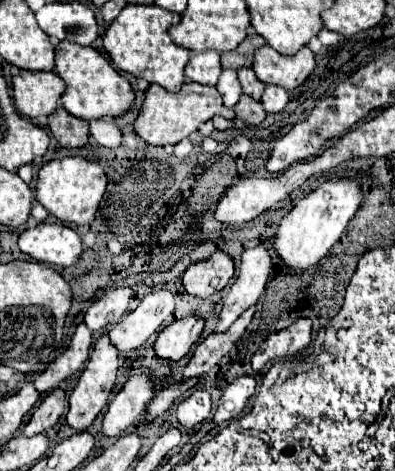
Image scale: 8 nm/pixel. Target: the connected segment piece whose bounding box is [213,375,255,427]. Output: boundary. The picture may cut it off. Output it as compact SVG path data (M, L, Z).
M239 375L235 381L231 381L221 397L223 403L227 403L227 409L219 409L213 417L213 425L219 427L229 419L241 417L249 397L255 393L255 377L253 375Z

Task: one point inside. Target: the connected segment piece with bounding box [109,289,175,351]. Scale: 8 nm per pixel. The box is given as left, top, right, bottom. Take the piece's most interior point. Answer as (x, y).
(135, 328)

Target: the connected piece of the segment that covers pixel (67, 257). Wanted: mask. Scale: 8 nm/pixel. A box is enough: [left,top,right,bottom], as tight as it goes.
[19,223,81,267]

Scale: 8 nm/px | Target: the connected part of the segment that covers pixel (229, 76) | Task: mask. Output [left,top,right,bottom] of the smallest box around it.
[217,69,241,107]

